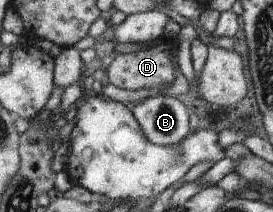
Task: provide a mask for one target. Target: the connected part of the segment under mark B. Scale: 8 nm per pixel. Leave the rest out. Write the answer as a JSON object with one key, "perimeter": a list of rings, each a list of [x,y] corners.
{"perimeter":[[[150,94],[130,108],[145,138],[155,146],[169,148],[190,132],[187,109],[177,97]]]}

